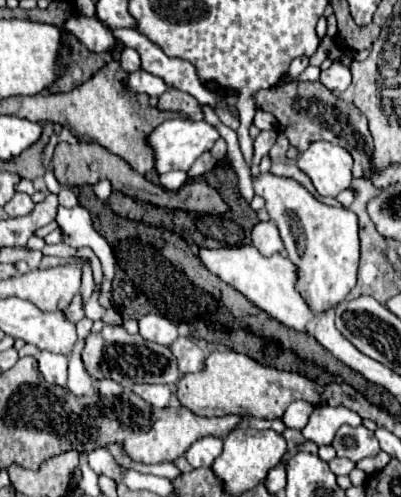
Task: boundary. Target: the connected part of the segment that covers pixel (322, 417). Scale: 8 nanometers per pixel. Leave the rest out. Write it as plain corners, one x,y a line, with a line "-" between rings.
321,406
311,414
307,426
303,428
303,436
307,440
313,440
317,446
331,444
335,438
335,432
343,424
359,426
361,425
361,417
351,410
345,410
345,408

